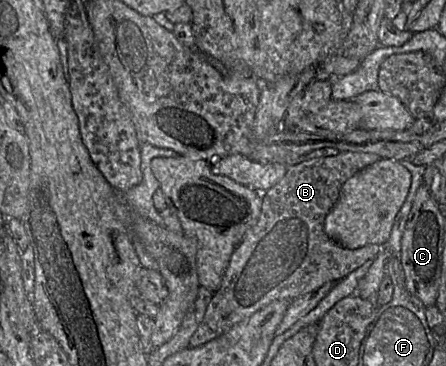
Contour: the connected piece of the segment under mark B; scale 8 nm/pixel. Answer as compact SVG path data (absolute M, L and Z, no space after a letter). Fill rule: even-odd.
M341 151L334 156L299 162L288 167L284 177L275 186L261 192L263 198L258 220L247 230L231 255L221 285L213 292L203 318L190 338L189 347L198 347L220 337L237 323L276 300L293 300L318 290L329 281L341 280L367 261L375 259L383 250L383 245L370 244L357 249L344 248L325 233L324 221L339 199L344 183L380 159L381 157L375 153Z

